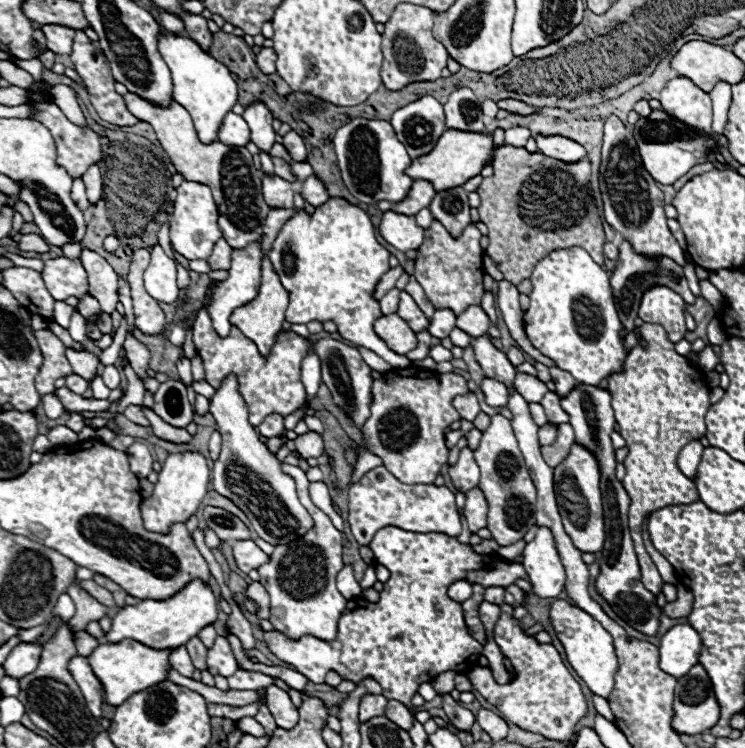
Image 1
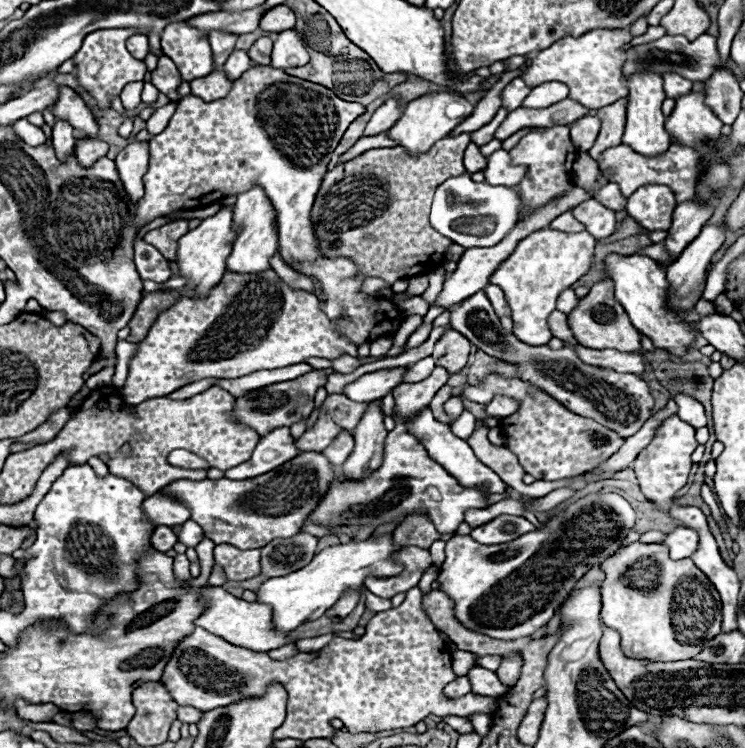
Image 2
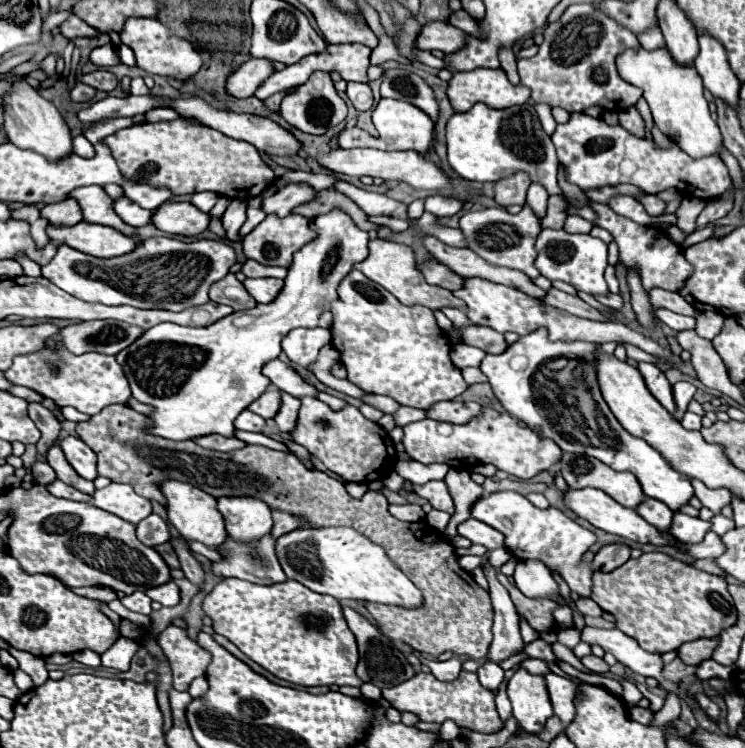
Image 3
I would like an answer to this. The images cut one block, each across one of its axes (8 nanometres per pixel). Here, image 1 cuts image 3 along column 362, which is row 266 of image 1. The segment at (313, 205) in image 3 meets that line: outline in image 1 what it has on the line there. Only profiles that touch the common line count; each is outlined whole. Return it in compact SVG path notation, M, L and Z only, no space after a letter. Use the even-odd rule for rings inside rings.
M220 238L212 250L212 256L208 258L208 264L212 266L212 270L228 270L230 256L232 256L232 248L228 246L228 242L224 238Z

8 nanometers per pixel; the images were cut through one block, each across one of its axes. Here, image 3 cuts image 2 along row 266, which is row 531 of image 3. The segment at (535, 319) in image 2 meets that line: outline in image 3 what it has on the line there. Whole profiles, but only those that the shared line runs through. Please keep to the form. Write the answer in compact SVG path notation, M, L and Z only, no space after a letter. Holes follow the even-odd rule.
M494 492L480 498L472 516L504 534L504 546L518 560L542 560L548 568L558 570L578 596L588 596L592 588L592 568L582 564L582 554L596 542L596 536L556 508L540 510L518 492Z

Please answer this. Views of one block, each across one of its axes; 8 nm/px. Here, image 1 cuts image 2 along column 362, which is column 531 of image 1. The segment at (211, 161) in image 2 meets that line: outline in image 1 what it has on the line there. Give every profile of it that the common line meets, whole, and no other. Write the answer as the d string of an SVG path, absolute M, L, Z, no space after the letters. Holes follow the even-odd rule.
M502 100L502 102L498 104L498 108L508 110L508 112L514 112L514 114L534 114L534 112L536 112L534 106L528 106L528 104L518 102L518 100ZM564 248L550 252L536 264L530 280L534 290L530 294L530 308L524 312L524 326L526 336L534 348L554 360L558 368L570 372L578 384L586 386L598 386L604 378L624 370L628 352L624 348L624 338L620 338L622 322L614 304L610 276L600 264L592 260L592 256L584 248Z

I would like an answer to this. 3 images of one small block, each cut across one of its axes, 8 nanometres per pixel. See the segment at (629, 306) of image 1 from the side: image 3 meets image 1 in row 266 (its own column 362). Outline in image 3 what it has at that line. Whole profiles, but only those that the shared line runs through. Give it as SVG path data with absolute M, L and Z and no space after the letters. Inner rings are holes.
M342 606L342 614L344 614L344 620L348 624L348 628L352 630L352 634L356 636L356 642L358 642L358 652L360 652L360 662L358 662L358 668L356 668L356 674L360 680L364 682L370 682L370 684L376 684L378 688L388 688L388 686L396 686L396 684L402 684L404 680L410 680L416 672L414 668L408 664L406 656L394 646L392 640L388 640L374 624L370 624L362 614L358 614L354 608L350 606Z

